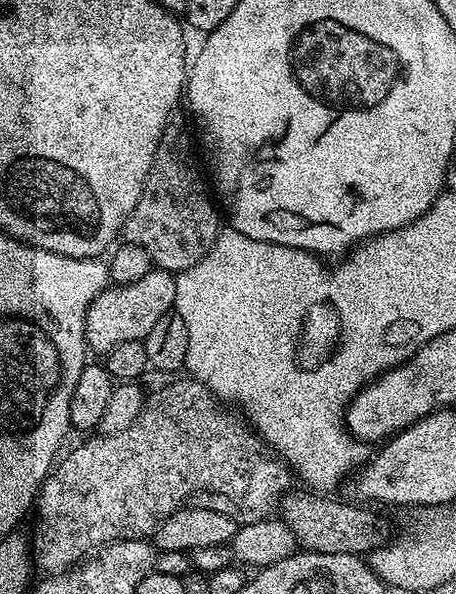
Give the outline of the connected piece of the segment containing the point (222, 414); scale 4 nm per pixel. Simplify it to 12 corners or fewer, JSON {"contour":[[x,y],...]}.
{"contour":[[202,382],[65,451],[36,493],[36,568],[151,537],[190,490],[240,526],[288,465]]}

